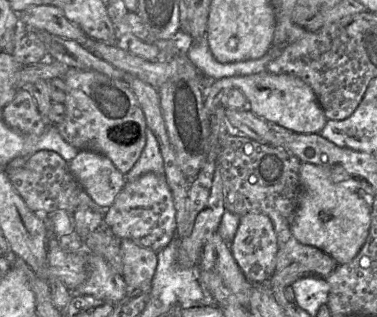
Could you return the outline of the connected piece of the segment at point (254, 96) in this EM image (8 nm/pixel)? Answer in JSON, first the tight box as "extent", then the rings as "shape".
{"extent":[202,71,328,134],"shape":[[[266,71],[253,75],[225,77],[203,84],[202,98],[209,117],[219,105],[224,105],[224,98],[230,89],[240,90],[247,99],[247,109],[267,122],[275,123],[294,133],[319,134],[328,118],[325,116],[313,89],[300,78]]]}

